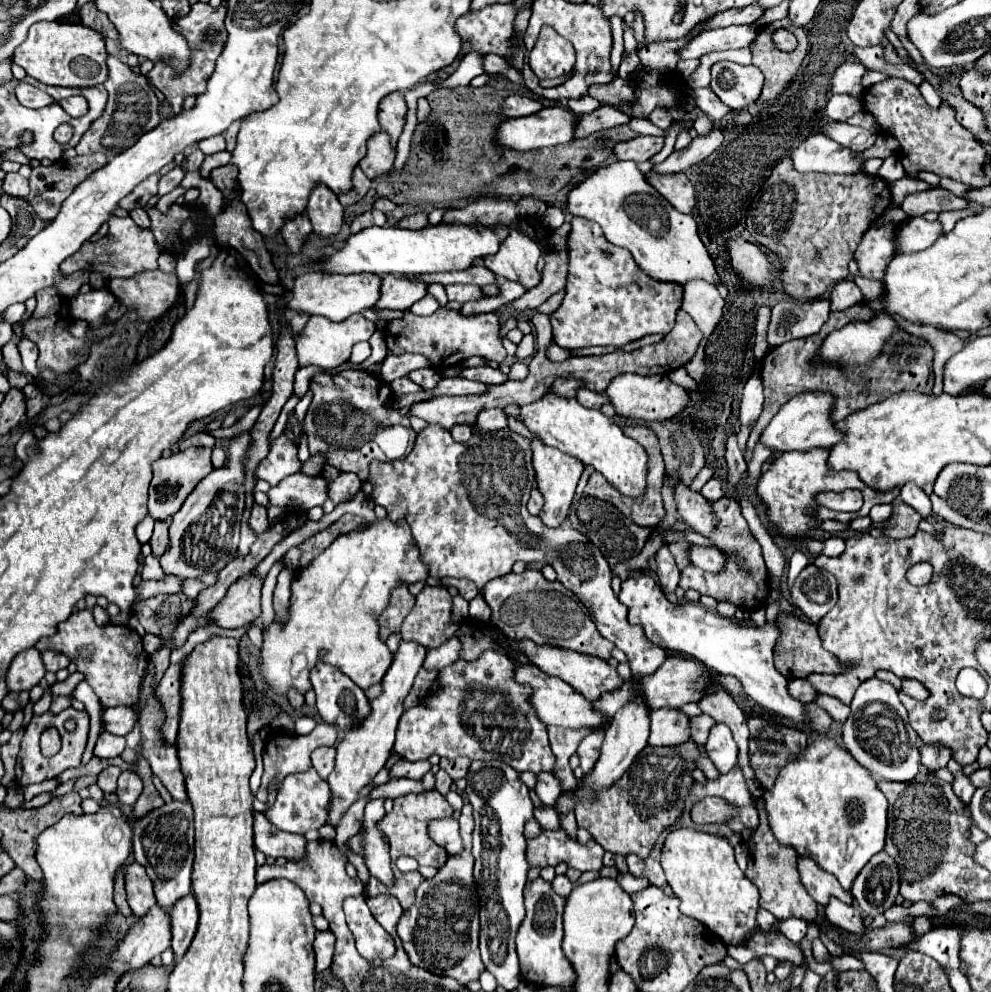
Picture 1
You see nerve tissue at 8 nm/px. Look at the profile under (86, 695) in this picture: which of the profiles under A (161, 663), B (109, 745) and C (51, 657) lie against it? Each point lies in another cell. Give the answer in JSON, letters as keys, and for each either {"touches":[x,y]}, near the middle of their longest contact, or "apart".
{"A":"apart","B":{"touches":[96,739]},"C":"apart"}

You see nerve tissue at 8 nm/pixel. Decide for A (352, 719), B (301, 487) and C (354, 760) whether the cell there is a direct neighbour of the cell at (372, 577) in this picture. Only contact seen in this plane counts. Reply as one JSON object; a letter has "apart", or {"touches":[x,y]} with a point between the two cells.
{"A":{"touches":[343,673]},"B":"apart","C":{"touches":[388,669]}}

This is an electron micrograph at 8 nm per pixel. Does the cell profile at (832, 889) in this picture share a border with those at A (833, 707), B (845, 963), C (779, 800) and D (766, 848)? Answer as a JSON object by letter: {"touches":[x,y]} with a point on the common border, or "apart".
{"A":"apart","B":"apart","C":{"touches":[826,871]},"D":{"touches":[803,885]}}

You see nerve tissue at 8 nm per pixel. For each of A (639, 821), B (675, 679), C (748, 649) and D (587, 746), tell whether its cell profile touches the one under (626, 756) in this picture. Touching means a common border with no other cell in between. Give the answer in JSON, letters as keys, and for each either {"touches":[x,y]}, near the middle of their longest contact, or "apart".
{"A":{"touches":[625,771]},"B":{"touches":[648,675]},"C":{"touches":[639,624]},"D":{"touches":[598,755]}}

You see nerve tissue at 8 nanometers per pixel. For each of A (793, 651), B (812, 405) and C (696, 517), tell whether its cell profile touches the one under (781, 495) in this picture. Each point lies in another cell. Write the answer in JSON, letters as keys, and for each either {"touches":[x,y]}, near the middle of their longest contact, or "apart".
{"A":"apart","B":{"touches":[807,450]},"C":"apart"}

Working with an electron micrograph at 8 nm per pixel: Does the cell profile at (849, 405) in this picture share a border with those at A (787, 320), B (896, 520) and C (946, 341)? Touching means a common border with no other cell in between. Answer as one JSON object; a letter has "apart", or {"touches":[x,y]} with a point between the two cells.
{"A":{"touches":[804,337]},"B":"apart","C":{"touches":[929,344]}}

